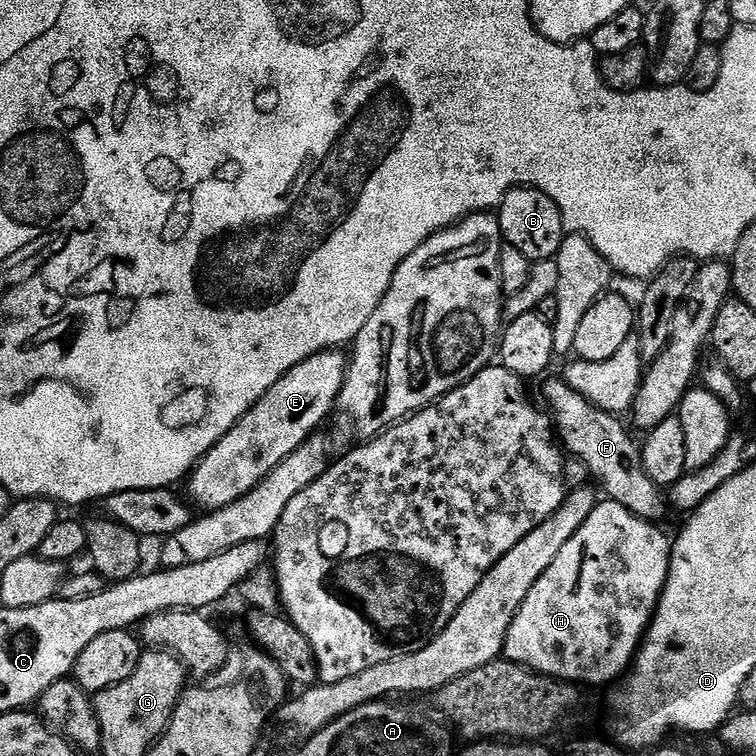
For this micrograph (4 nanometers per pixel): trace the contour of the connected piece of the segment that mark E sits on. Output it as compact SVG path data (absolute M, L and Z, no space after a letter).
M325 350L298 362L298 366L278 378L278 382L258 398L256 405L192 469L186 480L187 499L197 509L215 510L250 494L254 486L262 483L287 456L307 442L328 415L328 419L333 415L348 373L348 362L349 357L343 351Z

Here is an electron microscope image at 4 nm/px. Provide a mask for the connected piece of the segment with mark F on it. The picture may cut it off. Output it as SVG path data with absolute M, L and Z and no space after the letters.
M563 379L543 381L544 400L547 411L554 421L554 432L569 457L582 461L588 467L589 477L600 479L603 495L609 500L626 506L638 518L649 522L660 522L666 509L666 496L652 481L642 466L641 445L632 441L624 429L619 415L603 412L584 396L575 392Z

